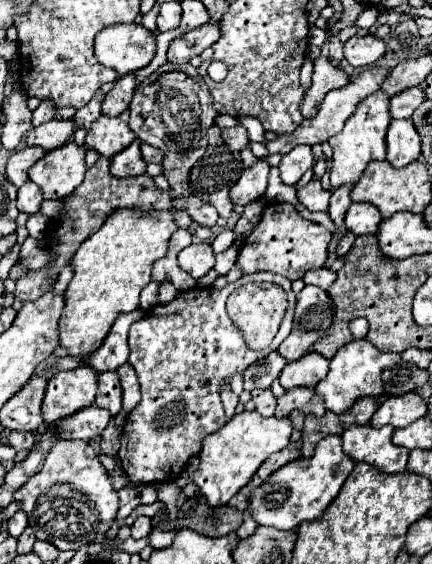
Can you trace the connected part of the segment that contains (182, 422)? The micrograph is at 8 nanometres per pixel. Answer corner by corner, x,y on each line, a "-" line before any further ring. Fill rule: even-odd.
259,272
247,274
241,280
227,284
225,288
193,288
179,292
169,304
159,304
149,310
143,320
137,320
129,330
129,364
135,368
141,382
141,402
127,416
119,460
131,482
153,484
173,482
183,472
187,460
197,456
205,436
225,426
225,412
219,396
221,380
229,380
233,374
243,372
255,360
267,356
275,346
283,342
291,332
295,308
295,294
291,282
279,274
-
265,280
279,284
287,294
287,312
281,322
279,334
273,346
265,350
251,350
243,342
243,334
231,318
227,318
227,296
245,282

